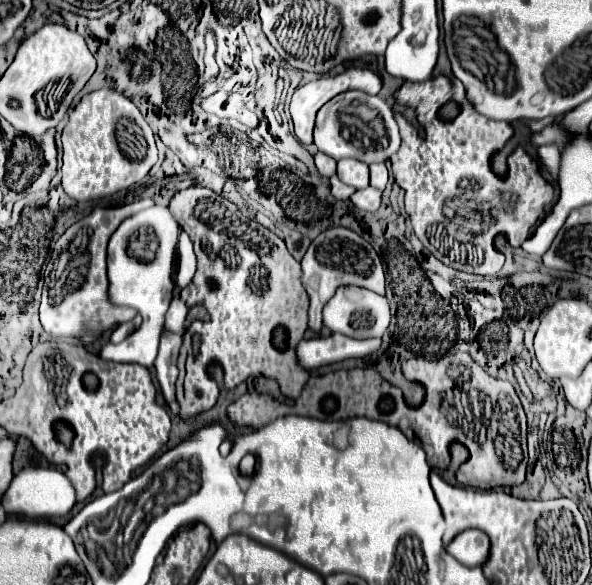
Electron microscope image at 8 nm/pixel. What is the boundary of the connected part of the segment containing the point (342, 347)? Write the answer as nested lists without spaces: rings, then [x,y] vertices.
[[[332,334],[328,338],[302,340],[296,348],[296,360],[304,370],[314,370],[326,364],[342,362],[346,358],[360,358],[376,352],[380,348],[380,338],[354,340],[344,334]]]

